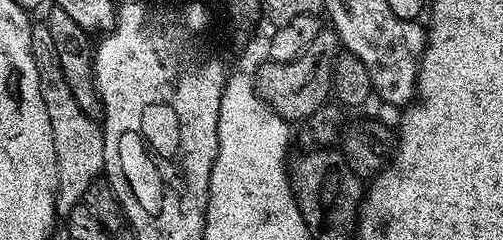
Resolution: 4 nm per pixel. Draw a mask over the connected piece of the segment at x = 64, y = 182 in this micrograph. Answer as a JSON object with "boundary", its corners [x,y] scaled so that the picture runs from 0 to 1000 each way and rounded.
{"boundary":[[[68,104],[66,129],[62,133],[62,217],[70,233],[70,300],[78,300],[78,350],[82,354],[85,438],[93,446],[93,483],[101,500],[101,567],[109,583],[109,667],[113,671],[113,883],[115,896],[133,900],[141,883],[141,867],[149,867],[167,846],[169,817],[177,804],[179,783],[203,738],[209,700],[209,671],[205,667],[205,567],[209,563],[209,550],[203,513],[195,504],[195,496],[173,483],[165,467],[165,450],[157,450],[157,429],[151,425],[149,396],[141,383],[141,367],[133,367],[133,333],[125,317],[125,267],[117,267],[117,213],[109,204],[109,179],[95,104]]]}

